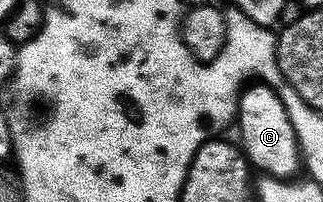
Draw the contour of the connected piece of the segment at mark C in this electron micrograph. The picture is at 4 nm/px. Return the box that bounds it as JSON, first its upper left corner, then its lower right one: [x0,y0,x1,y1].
[236,82,300,180]

